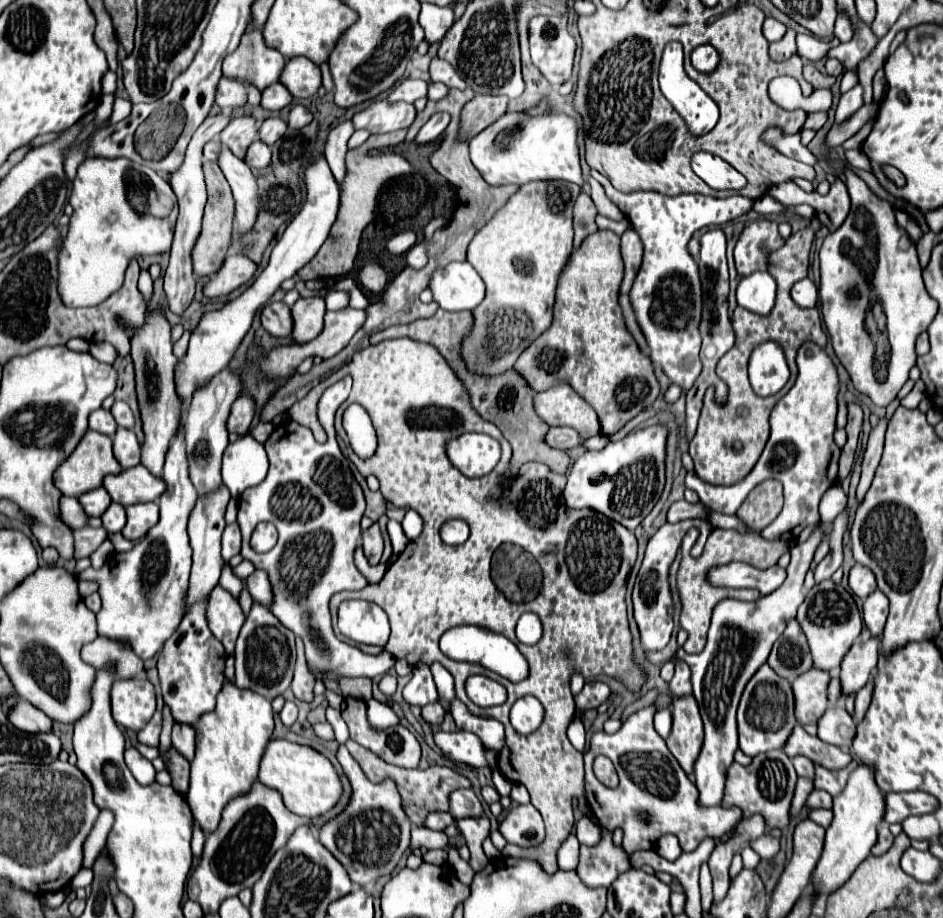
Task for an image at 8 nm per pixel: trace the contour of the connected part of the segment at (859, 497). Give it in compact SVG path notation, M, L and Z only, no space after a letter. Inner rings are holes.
M882 418L880 424L870 432L870 438L866 444L866 452L864 452L864 460L862 460L862 476L860 476L860 484L856 490L856 502L858 504L864 500L866 490L870 488L874 472L878 468L882 448L884 448L884 432L886 432L886 418Z

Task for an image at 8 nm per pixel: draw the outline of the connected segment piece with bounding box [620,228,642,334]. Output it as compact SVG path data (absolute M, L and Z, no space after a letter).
M628 228L622 234L622 258L624 258L624 280L622 280L622 290L620 290L620 306L626 316L626 322L632 322L632 326L638 334L642 330L640 330L640 326L636 322L636 314L630 306L630 290L634 284L634 278L638 274L638 266L642 264L642 242L632 228Z

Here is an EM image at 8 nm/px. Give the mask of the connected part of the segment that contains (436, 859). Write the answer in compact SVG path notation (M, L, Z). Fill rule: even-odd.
M426 850L426 852L422 854L422 860L424 860L424 862L430 862L430 864L438 864L438 866L446 864L446 858L448 858L446 850Z

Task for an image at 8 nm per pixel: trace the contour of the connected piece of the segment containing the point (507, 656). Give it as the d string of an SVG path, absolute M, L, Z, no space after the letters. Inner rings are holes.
M456 626L450 628L442 638L440 638L440 650L444 656L458 660L458 662L470 662L470 664L480 664L512 682L520 682L528 676L528 666L526 658L520 654L520 650L502 634L484 630L482 626Z

